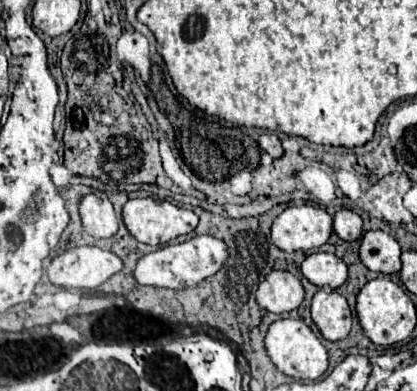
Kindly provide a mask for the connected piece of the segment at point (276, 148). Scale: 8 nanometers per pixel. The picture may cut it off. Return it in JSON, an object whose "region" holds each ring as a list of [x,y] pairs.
{"region":[[[265,132],[259,136],[259,146],[261,150],[265,150],[269,156],[273,158],[281,158],[283,156],[283,148],[281,148],[281,140],[277,138],[275,132]]]}

